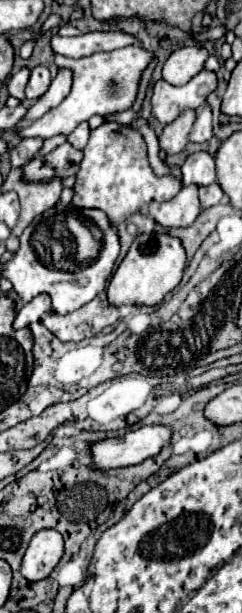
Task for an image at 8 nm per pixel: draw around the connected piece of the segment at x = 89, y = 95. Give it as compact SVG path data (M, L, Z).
M128 45L122 49L108 51L108 53L94 53L82 59L70 59L64 55L56 55L56 65L60 69L72 69L72 77L74 77L72 91L58 107L48 111L42 119L34 121L30 127L22 129L18 135L20 137L42 137L42 139L54 137L58 133L70 135L82 121L88 121L92 115L106 117L108 113L130 109L136 99L140 75L150 63L150 59L152 55L140 45Z

